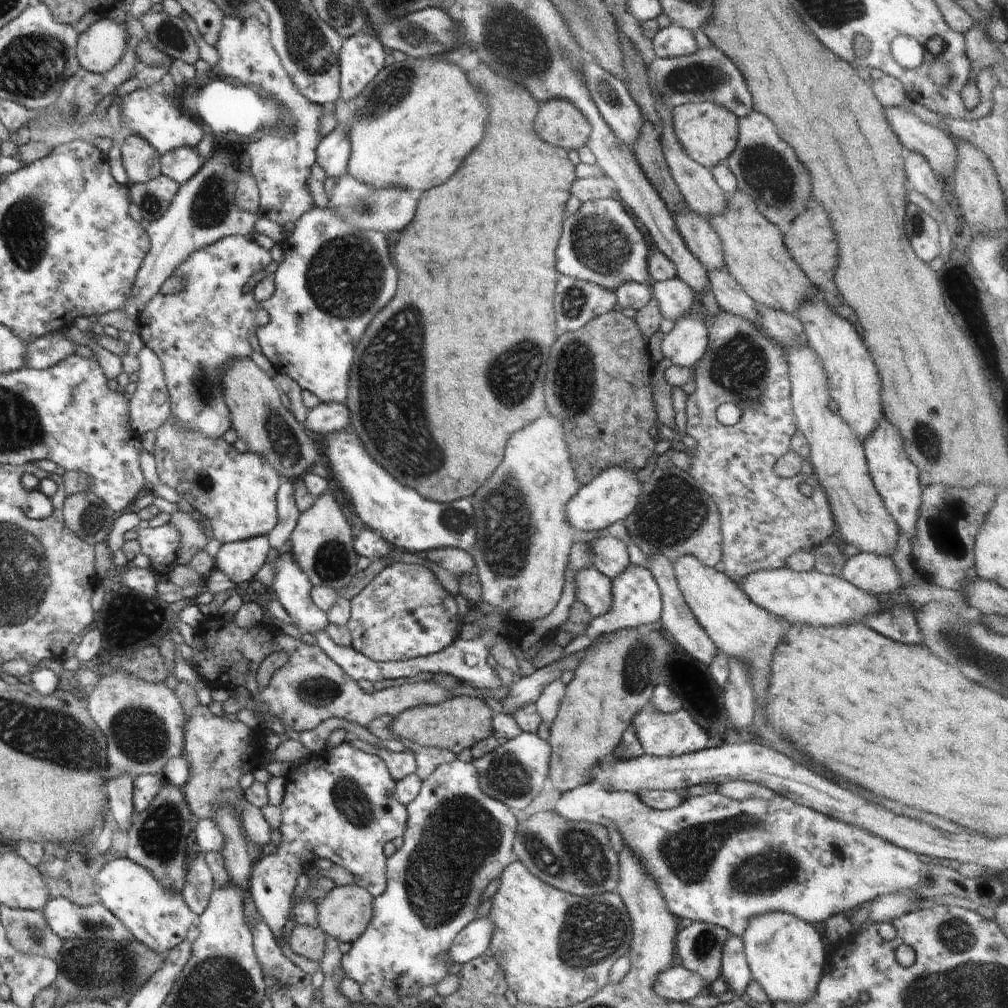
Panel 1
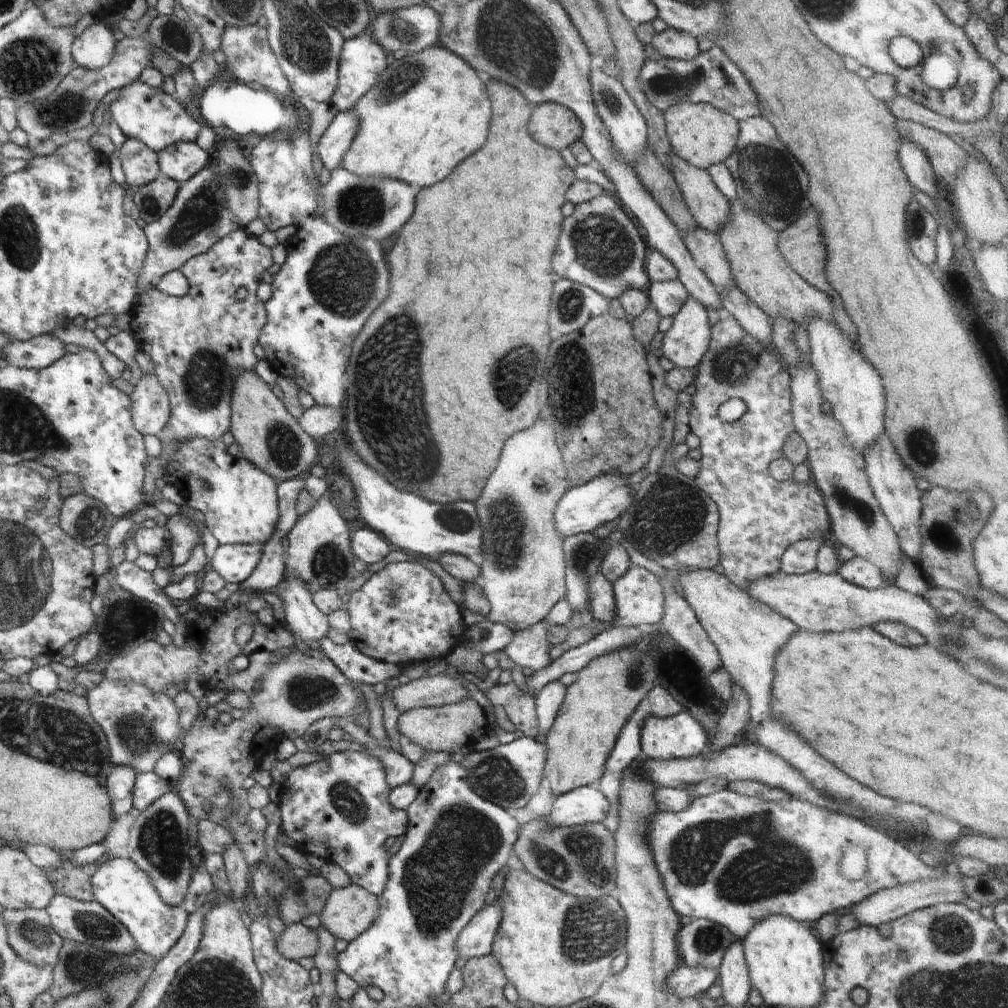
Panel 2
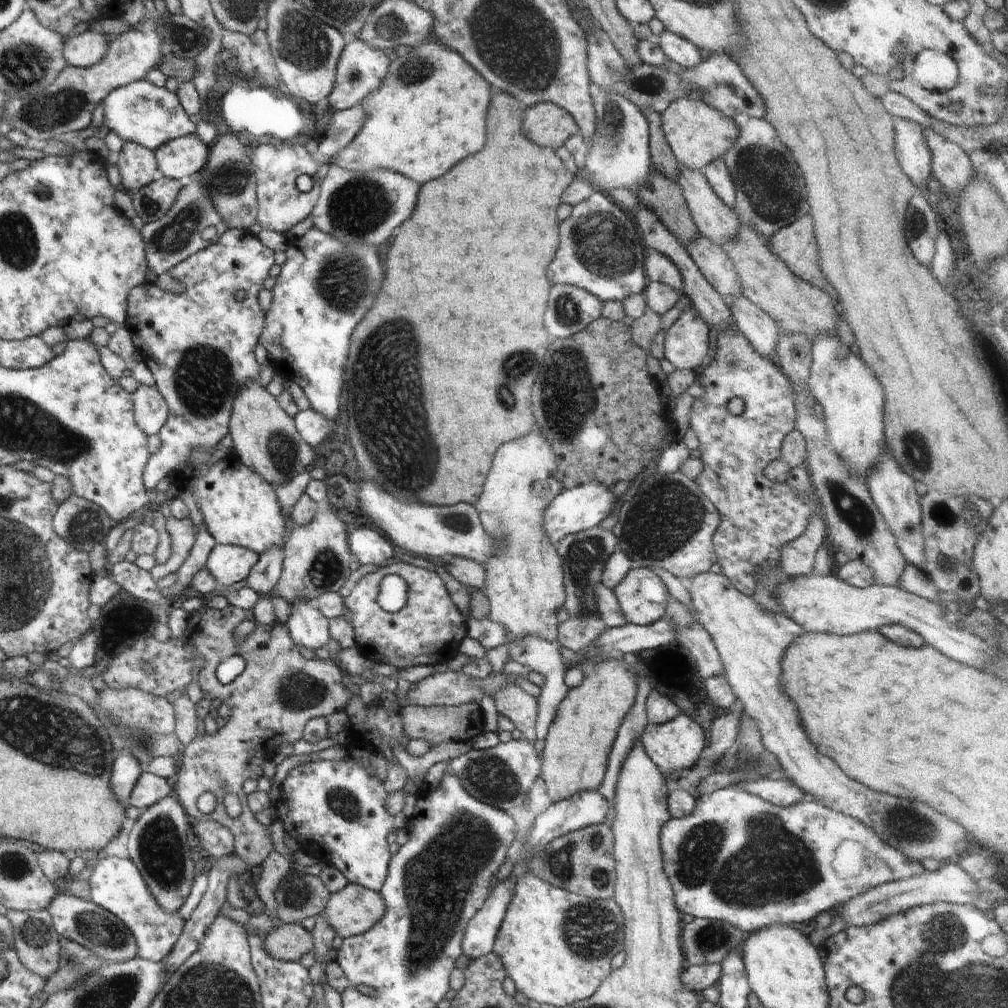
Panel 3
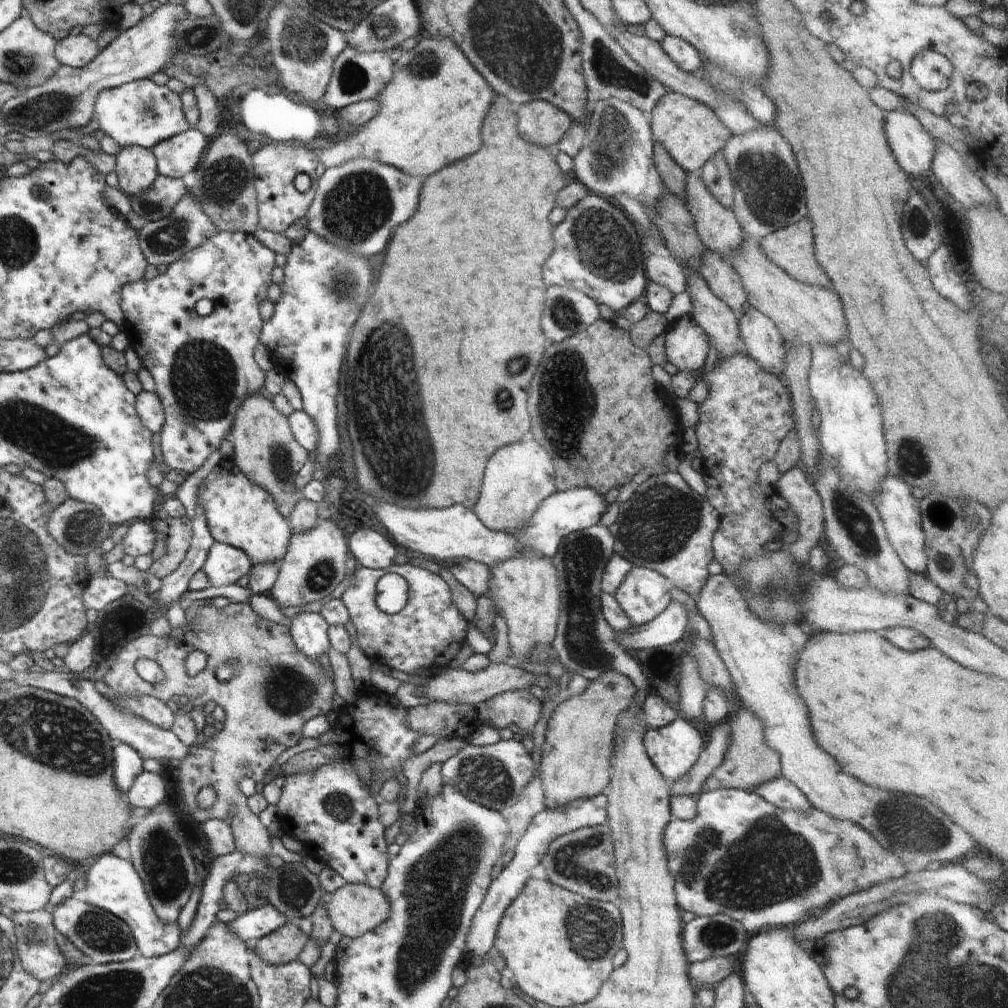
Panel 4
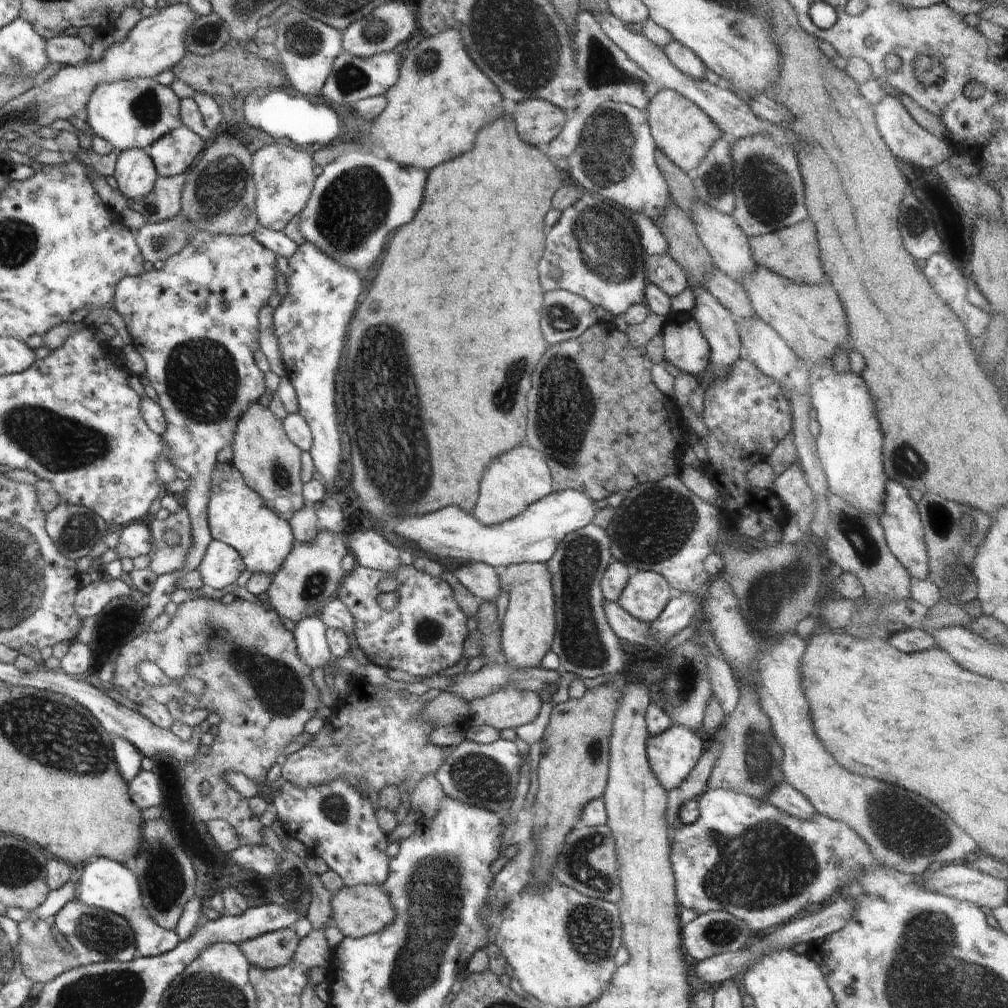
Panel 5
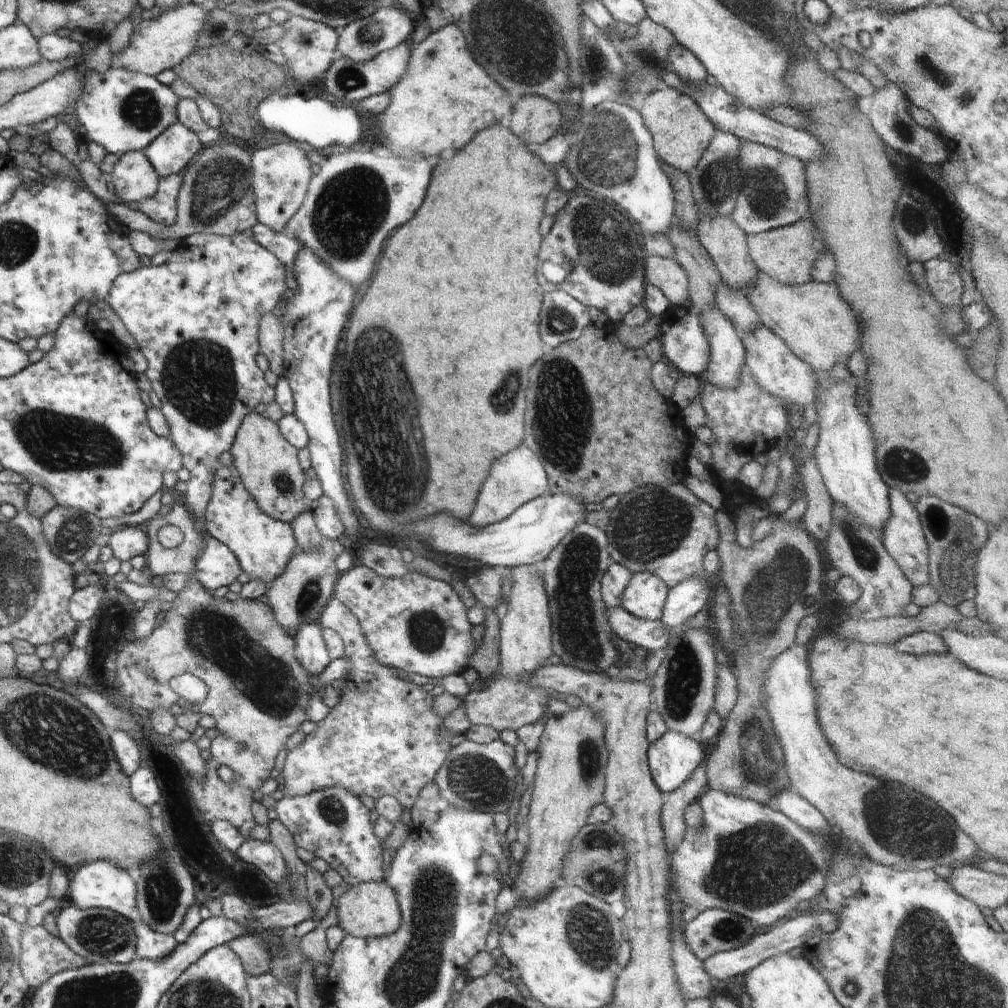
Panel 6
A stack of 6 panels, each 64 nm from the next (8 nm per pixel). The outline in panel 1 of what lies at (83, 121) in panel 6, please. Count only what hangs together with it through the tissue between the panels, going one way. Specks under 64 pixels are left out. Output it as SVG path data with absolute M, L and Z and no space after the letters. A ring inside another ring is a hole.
M150 88L136 89L123 92L118 99L121 107L121 116L125 125L132 130L132 134L146 139L152 148L161 155L179 148L196 149L198 143L204 138L204 133L187 114L183 113L178 102L170 102L167 94L160 94Z

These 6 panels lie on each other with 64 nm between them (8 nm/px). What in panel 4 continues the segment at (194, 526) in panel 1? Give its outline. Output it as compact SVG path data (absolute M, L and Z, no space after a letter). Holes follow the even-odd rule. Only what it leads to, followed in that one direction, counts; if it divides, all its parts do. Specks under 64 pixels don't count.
M187 515L179 518L169 516L163 520L155 518L151 524L158 536L166 537L168 558L162 556L146 571L154 574L154 570L172 570L172 566L178 566L182 562L190 548L193 535L191 518Z

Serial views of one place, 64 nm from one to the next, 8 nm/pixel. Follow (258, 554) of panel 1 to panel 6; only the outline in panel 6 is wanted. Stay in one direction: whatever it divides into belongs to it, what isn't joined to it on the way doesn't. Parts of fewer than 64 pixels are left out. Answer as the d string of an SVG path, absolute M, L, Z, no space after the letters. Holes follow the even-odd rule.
M214 537L205 542L194 570L197 580L208 591L224 586L236 587L236 580L241 571L232 550Z

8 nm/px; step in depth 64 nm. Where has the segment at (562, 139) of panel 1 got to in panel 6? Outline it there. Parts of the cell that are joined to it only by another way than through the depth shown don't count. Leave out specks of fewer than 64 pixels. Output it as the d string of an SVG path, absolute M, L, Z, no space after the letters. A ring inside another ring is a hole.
M521 96L514 106L510 128L528 144L542 144L562 128L562 106L543 96Z

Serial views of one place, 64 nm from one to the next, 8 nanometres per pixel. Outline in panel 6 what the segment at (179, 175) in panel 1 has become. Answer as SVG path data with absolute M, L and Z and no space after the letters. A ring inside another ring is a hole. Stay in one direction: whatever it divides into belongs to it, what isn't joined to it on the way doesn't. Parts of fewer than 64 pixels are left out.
M180 121L170 125L143 151L159 177L182 173L202 150L199 138Z

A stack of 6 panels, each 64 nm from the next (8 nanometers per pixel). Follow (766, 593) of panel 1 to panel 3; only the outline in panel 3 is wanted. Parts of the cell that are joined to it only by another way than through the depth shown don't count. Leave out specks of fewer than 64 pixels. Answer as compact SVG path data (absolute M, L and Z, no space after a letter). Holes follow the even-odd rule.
M799 575L793 581L786 579L777 586L775 598L784 614L799 624L806 633L836 633L851 635L862 631L878 631L884 625L902 625L917 632L926 645L964 662L974 668L982 668L985 660L996 652L994 643L974 636L958 624L950 623L941 613L937 604L916 596L899 586L870 585L855 587L841 581L837 575Z

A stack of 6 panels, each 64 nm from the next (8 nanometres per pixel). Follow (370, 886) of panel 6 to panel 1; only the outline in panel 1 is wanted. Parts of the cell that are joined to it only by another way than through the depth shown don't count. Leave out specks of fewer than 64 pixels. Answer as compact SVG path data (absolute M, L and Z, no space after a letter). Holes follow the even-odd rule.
M336 885L316 908L319 927L337 942L353 943L373 917L374 897L361 886Z

